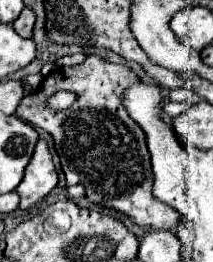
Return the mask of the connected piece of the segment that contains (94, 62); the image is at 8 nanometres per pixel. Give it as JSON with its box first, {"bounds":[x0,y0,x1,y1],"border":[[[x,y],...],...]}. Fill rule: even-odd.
{"bounds":[16,56,180,232],"border":[[[88,56],[82,64],[52,70],[34,94],[22,98],[16,108],[16,116],[26,120],[28,124],[40,126],[54,138],[68,186],[84,184],[86,198],[90,202],[114,208],[130,216],[144,230],[166,228],[176,232],[180,214],[172,206],[154,198],[154,172],[146,148],[146,134],[128,116],[122,104],[124,92],[138,82],[138,76],[128,66],[110,64],[98,56]],[[58,90],[74,90],[78,94],[78,100],[72,104],[72,108],[48,108],[48,98]]]}

